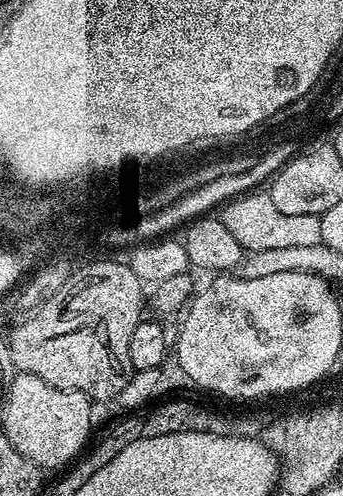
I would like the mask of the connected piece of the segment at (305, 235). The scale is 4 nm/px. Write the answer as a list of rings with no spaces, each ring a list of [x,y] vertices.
[[[267,193],[239,195],[237,198],[229,200],[224,204],[219,218],[227,225],[227,229],[231,229],[235,241],[239,241],[239,245],[246,252],[288,249],[289,247],[322,243],[321,216],[279,213],[279,209],[275,209],[275,201],[271,201],[271,197]]]

